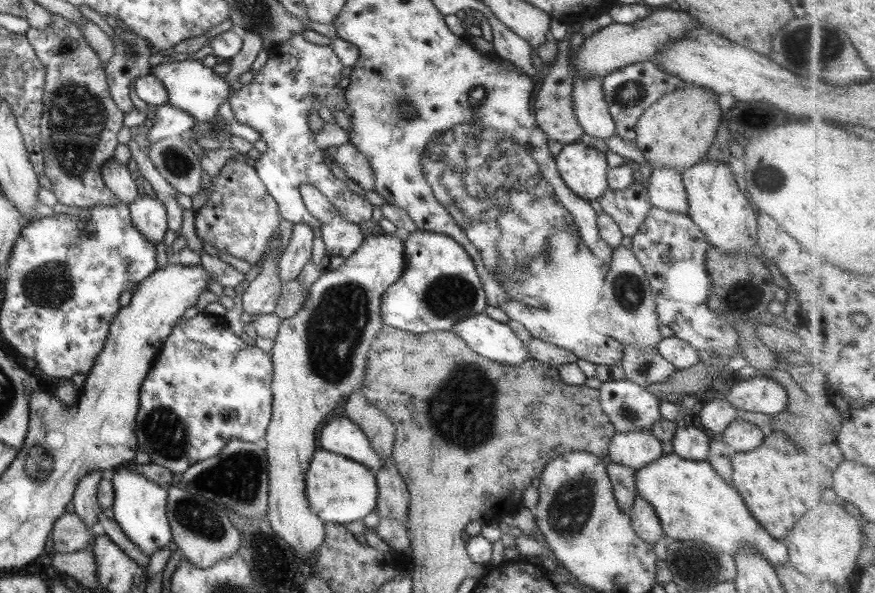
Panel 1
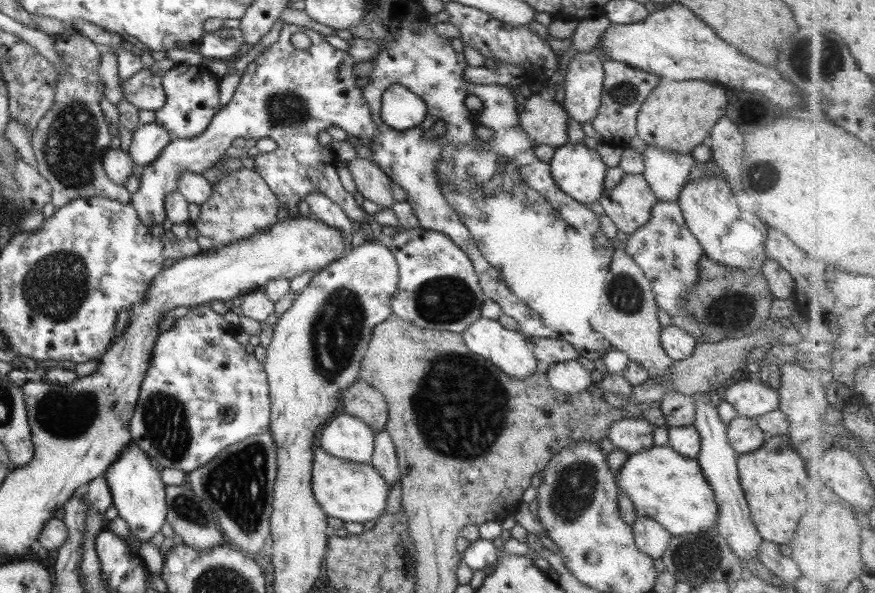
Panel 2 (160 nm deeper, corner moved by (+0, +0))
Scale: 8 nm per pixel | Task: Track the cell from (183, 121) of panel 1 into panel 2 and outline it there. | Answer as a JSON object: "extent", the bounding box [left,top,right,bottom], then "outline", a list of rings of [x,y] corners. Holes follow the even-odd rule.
{"extent":[128,122,170,167],"outline":[[[154,122],[139,124],[131,133],[128,155],[132,162],[141,167],[153,162],[160,155],[160,150],[170,141],[166,130]]]}

